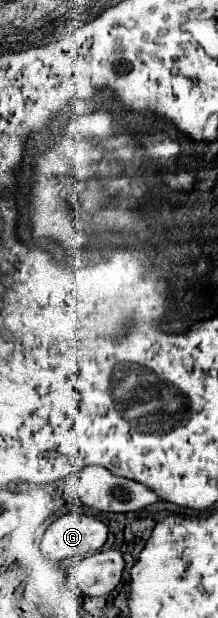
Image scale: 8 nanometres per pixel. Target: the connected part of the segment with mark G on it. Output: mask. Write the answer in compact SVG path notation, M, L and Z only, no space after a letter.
M68 512L54 520L42 538L42 554L50 560L84 558L98 552L108 536L108 526L94 516Z

